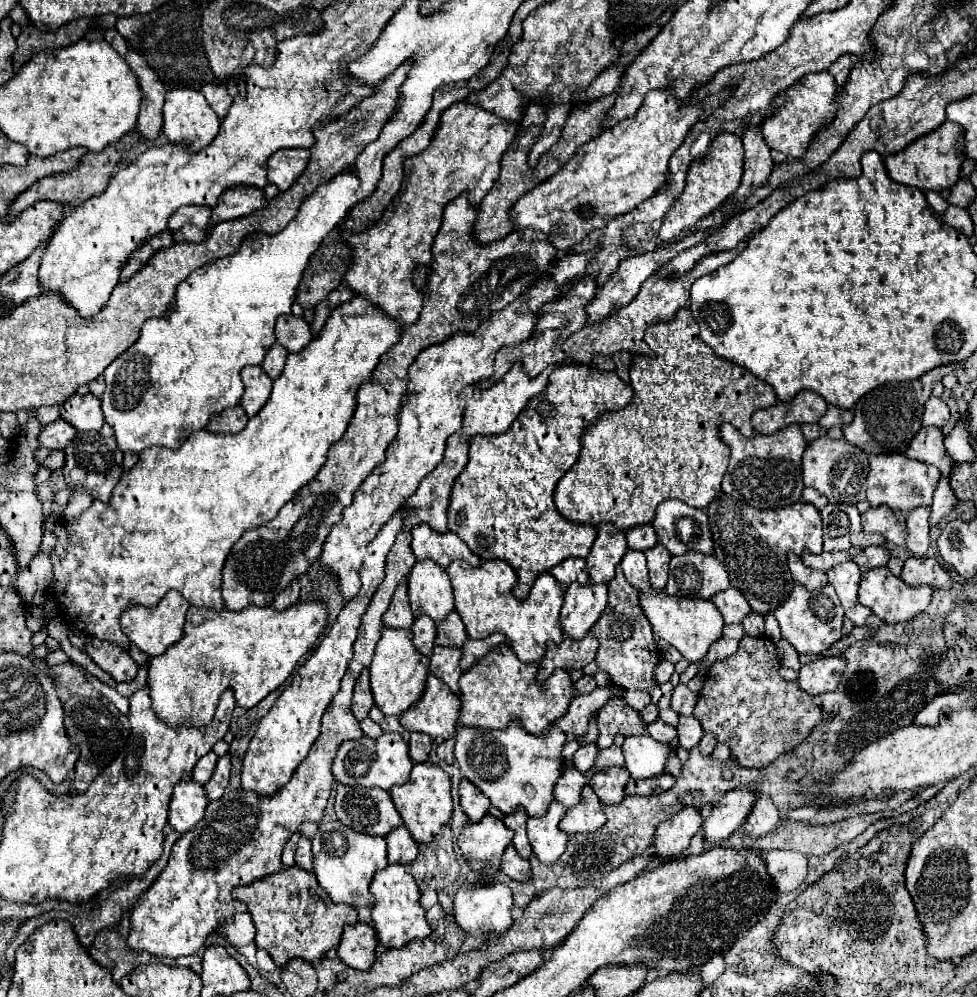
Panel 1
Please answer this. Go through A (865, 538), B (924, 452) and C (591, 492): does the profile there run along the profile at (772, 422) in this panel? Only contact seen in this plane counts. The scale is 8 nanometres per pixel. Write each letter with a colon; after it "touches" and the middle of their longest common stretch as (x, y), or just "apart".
A: apart
B: apart
C: touches (755, 412)

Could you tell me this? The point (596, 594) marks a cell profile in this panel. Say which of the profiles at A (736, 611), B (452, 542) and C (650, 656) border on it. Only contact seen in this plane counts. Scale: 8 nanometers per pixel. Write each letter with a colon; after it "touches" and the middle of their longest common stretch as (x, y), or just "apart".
A: apart
B: apart
C: touches (605, 607)

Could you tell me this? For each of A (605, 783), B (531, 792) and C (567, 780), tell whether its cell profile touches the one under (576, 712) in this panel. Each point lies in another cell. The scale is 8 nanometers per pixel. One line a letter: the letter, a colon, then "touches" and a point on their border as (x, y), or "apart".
A: apart
B: touches (559, 728)
C: apart

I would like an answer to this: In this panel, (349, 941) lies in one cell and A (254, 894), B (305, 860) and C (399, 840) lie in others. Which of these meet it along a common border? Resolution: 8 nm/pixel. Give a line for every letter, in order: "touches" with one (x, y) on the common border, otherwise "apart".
A: touches (342, 931)
B: apart
C: apart

